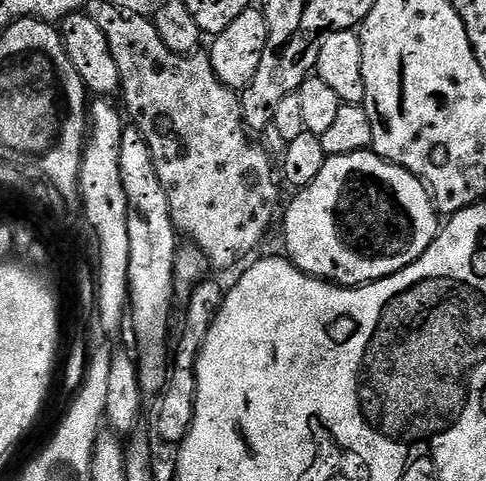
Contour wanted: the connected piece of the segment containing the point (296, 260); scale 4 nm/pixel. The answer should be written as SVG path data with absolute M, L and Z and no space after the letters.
M371 150L327 158L313 184L296 194L299 195L281 214L286 257L301 272L340 286L365 286L401 272L401 268L413 264L427 251L441 229L441 215L427 185L413 172L386 162Z

